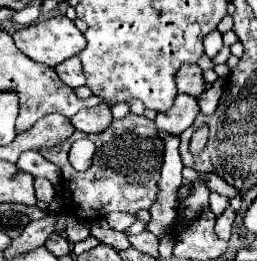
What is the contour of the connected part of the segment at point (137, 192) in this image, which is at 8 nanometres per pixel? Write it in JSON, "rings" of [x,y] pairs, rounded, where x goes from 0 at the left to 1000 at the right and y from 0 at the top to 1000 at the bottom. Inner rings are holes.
{"rings":[[[498,433],[475,456],[444,456],[412,502],[342,517],[342,533],[374,548],[374,602],[366,602],[358,640],[327,663],[280,648],[265,617],[265,571],[311,525],[335,525],[335,517],[296,502],[257,548],[210,571],[156,571],[163,594],[210,632],[226,632],[241,655],[249,801],[327,847],[405,831],[436,808],[537,816],[545,801],[584,801],[607,724],[615,724],[607,701],[623,686],[623,617],[630,617],[630,579],[638,579],[638,548],[615,517],[607,471],[560,441]],[[498,571],[506,571],[506,602],[498,602]]]}

